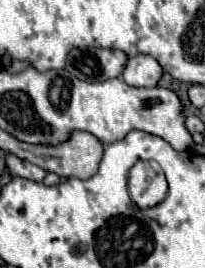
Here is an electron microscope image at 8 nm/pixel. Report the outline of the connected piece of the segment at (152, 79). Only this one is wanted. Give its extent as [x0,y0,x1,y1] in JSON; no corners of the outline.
[121,54,163,88]

